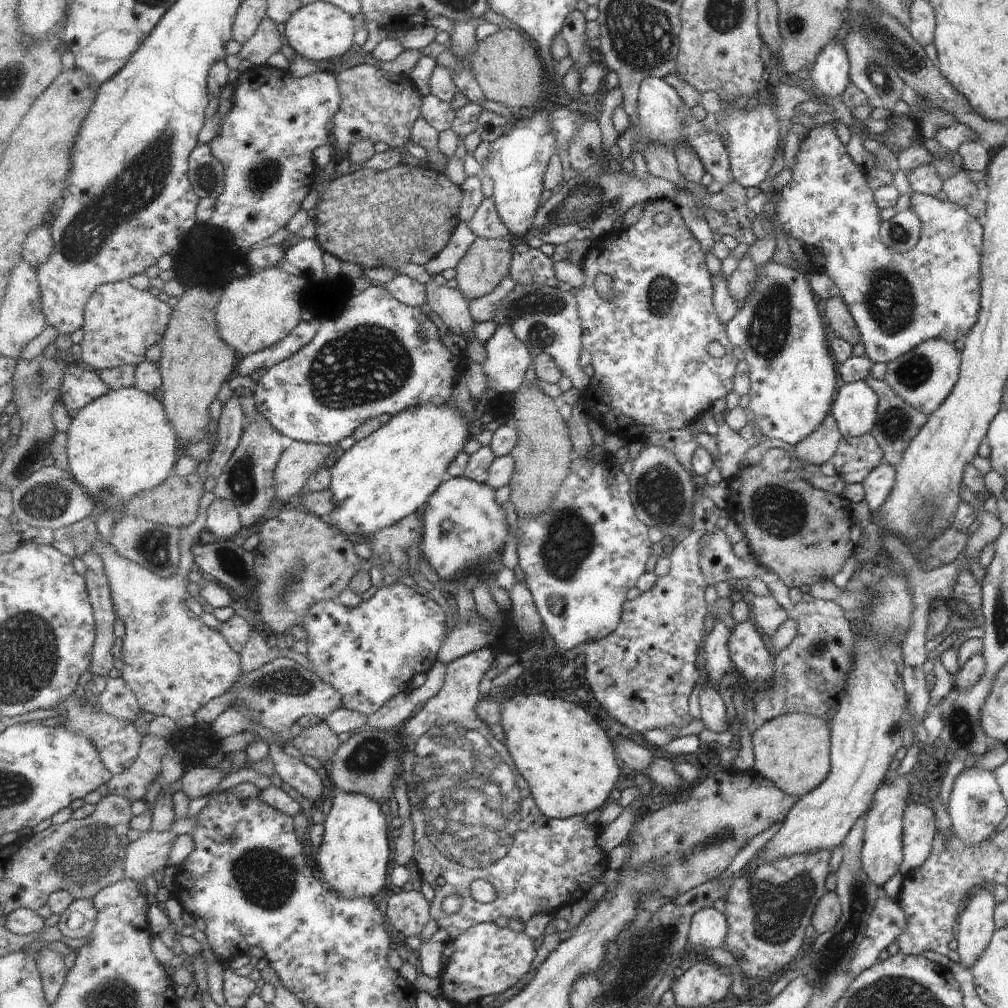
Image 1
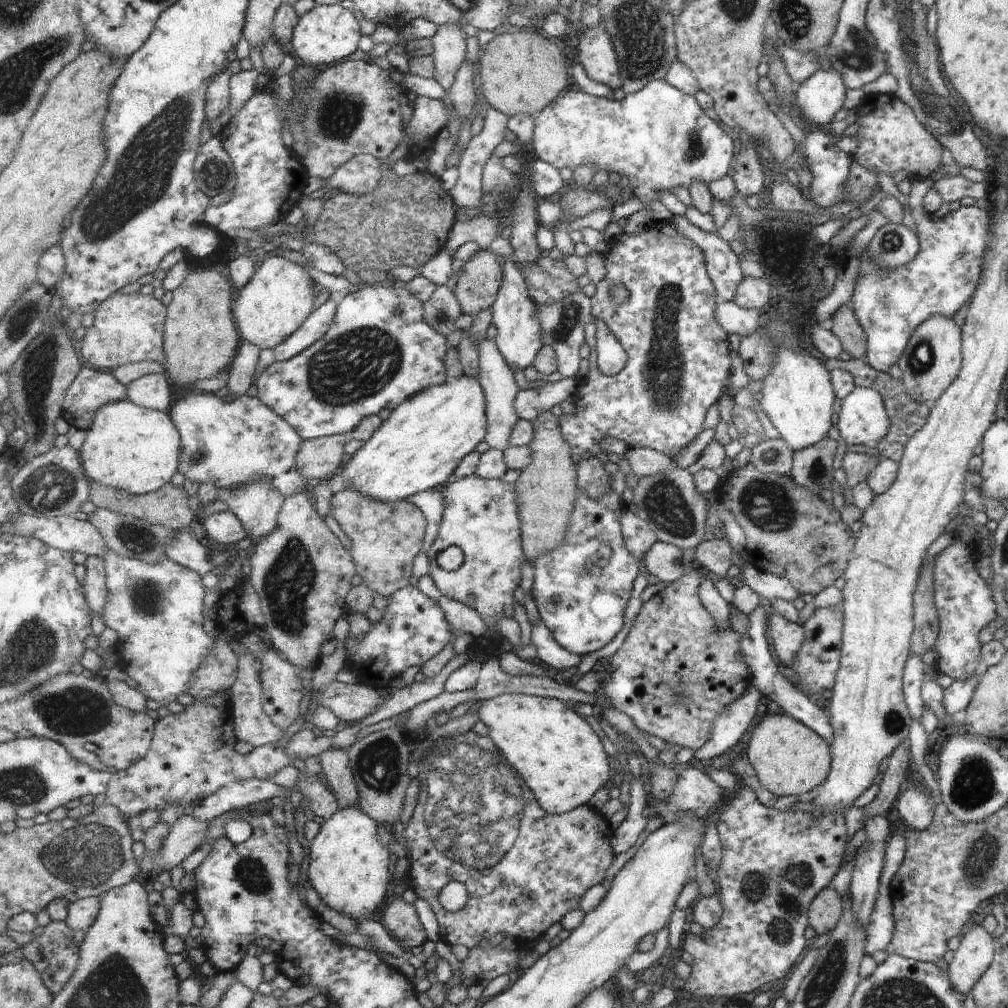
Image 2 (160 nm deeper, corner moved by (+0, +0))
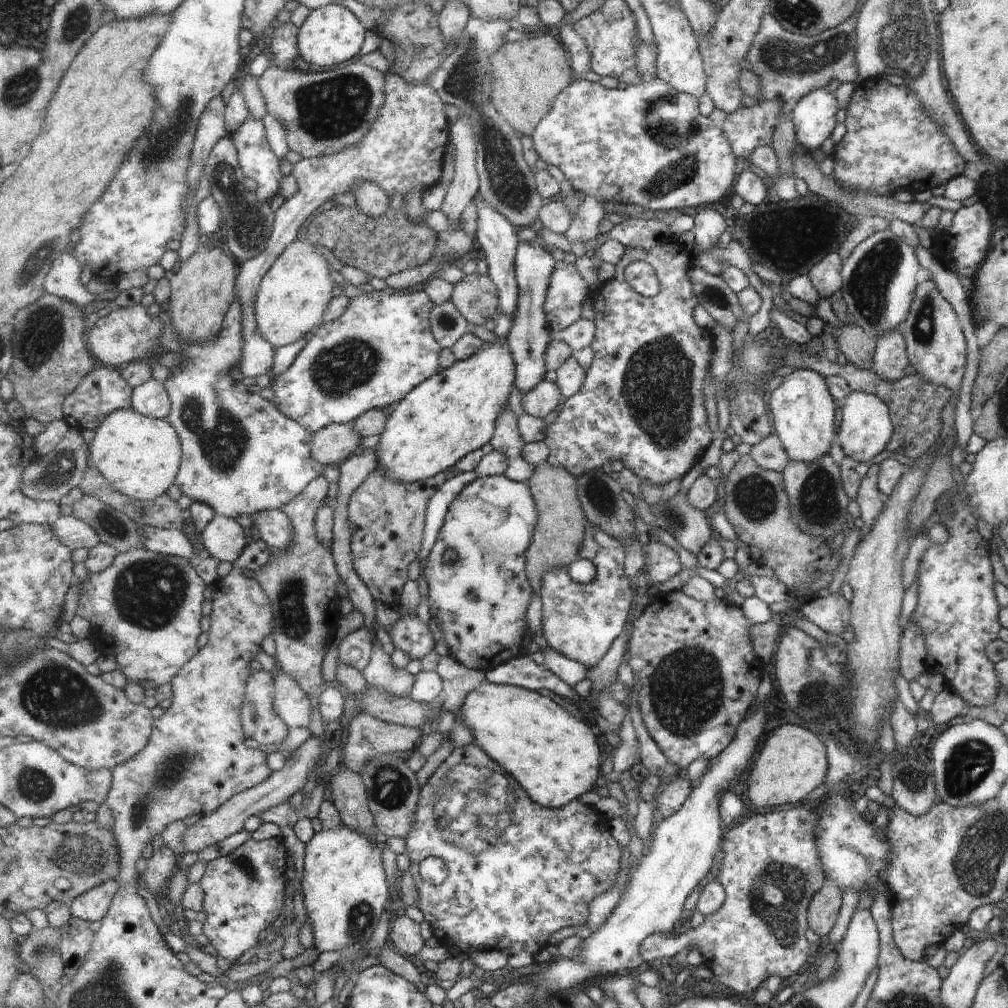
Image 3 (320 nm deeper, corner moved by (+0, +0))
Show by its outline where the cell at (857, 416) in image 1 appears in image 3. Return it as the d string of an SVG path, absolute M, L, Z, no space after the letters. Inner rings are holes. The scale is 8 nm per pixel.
M850 391L844 398L841 407L841 421L836 428L837 440L843 456L865 464L869 464L875 454L879 454L881 450L885 449L892 433L892 426L885 404L876 396L861 391Z

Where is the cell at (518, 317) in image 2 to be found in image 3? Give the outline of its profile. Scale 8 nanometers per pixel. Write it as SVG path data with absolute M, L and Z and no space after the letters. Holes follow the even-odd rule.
M479 193L474 198L478 208L478 231L475 240L486 255L487 274L492 277L500 296L500 311L508 314L514 322L517 312L519 287L516 279L516 252L520 243L519 229L493 205L490 205Z

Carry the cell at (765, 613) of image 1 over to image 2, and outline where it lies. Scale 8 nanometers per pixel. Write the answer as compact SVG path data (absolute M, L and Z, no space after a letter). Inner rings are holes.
M773 612L766 619L775 656L780 660L780 664L783 664L785 669L788 669L790 660L802 645L804 629L801 625L790 623L778 613Z

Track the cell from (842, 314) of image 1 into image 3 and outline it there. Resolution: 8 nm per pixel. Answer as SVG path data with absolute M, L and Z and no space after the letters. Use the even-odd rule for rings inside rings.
M855 324L835 328L835 331L838 351L855 368L870 370L875 340L867 338L866 334Z

